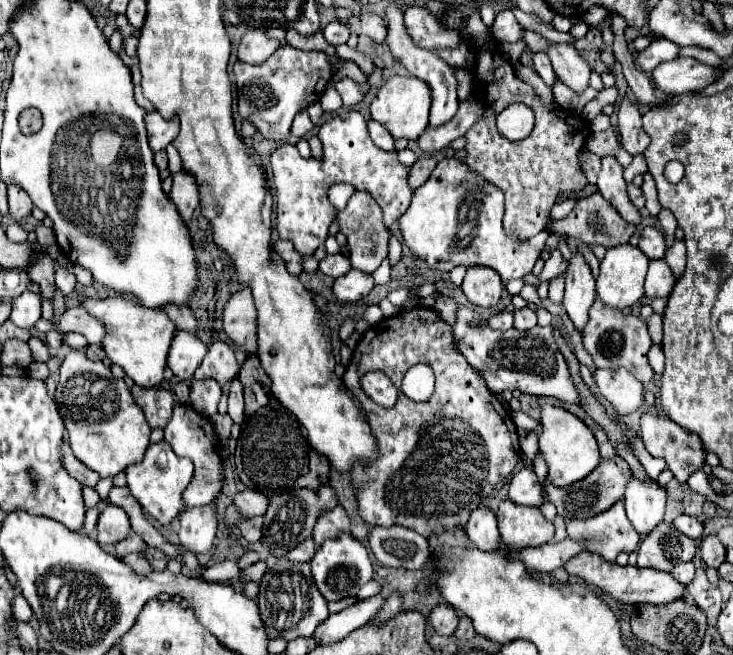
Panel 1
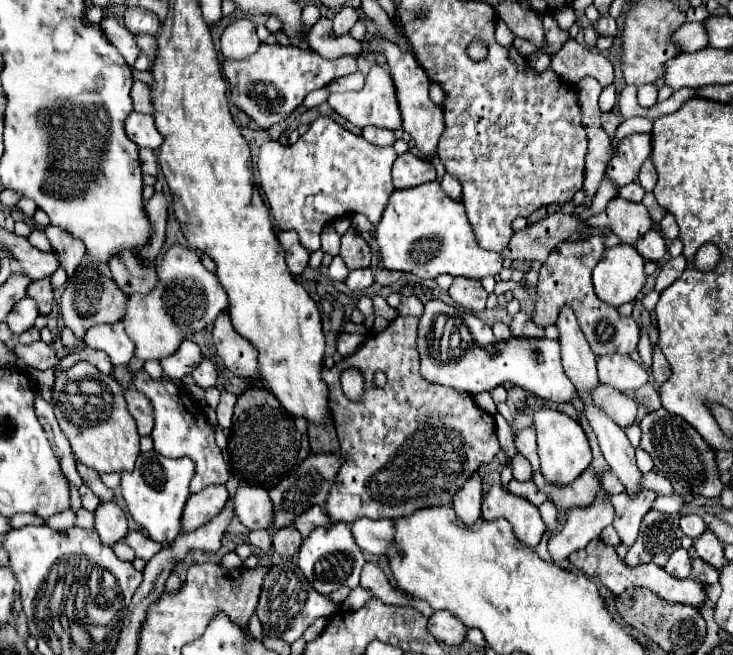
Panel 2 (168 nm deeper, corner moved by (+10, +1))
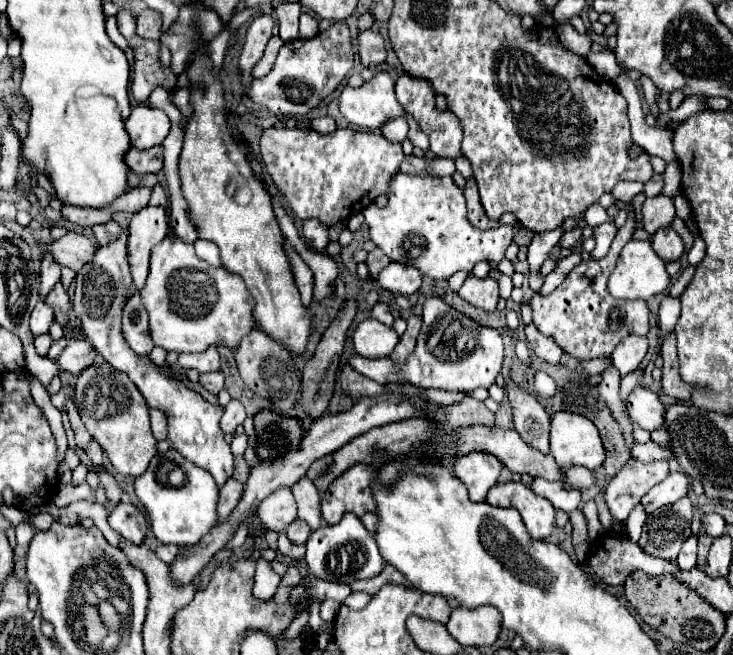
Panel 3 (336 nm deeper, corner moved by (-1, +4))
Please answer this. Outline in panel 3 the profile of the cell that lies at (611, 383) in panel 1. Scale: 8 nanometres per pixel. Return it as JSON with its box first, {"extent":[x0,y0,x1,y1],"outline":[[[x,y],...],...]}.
{"extent":[612,336,648,376],"outline":[[[628,336],[628,340],[622,340],[616,350],[612,352],[612,360],[614,366],[618,368],[620,376],[626,376],[630,372],[634,372],[648,350],[648,340],[646,338],[638,338],[638,336]]]}

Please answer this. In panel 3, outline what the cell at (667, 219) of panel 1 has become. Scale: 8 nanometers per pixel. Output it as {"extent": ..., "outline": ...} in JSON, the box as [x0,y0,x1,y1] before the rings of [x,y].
{"extent":[674,194,690,220],"outline":[[[678,194],[678,196],[674,196],[674,204],[676,204],[676,216],[680,218],[680,220],[686,220],[688,216],[690,216],[690,204],[688,204],[688,200],[686,200],[686,196],[684,194]]]}

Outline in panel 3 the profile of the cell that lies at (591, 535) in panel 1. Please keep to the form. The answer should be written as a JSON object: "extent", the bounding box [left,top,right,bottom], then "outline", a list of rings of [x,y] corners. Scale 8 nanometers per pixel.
{"extent":[642,472,688,514],"outline":[[[670,472],[660,484],[656,484],[644,498],[642,498],[642,508],[646,514],[652,514],[654,510],[672,504],[686,496],[688,492],[688,478],[682,472]]]}

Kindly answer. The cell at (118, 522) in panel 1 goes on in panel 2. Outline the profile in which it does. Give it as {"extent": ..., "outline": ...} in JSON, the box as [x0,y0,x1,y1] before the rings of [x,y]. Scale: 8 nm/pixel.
{"extent":[95,501,127,547],"outline":[[[113,501],[101,503],[95,511],[95,531],[101,537],[103,545],[113,547],[127,535],[127,517]]]}

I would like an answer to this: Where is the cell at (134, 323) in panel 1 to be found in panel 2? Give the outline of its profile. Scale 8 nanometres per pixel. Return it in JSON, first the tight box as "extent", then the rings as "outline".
{"extent":[123,243,229,361],"outline":[[[173,243],[155,265],[155,273],[157,283],[153,291],[147,295],[131,295],[123,317],[125,331],[135,343],[135,357],[143,361],[173,355],[183,339],[191,337],[195,331],[211,327],[217,315],[229,307],[227,293],[217,277],[201,265],[197,253],[187,245]]]}

